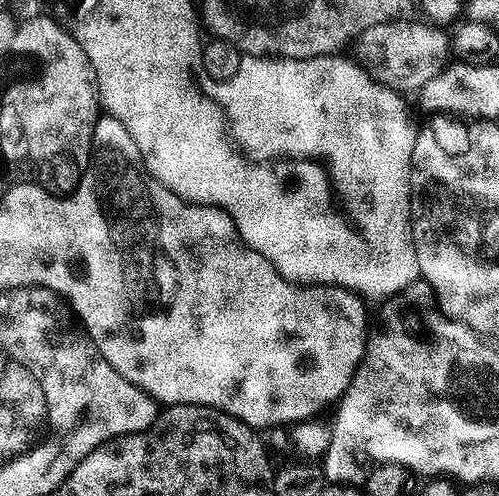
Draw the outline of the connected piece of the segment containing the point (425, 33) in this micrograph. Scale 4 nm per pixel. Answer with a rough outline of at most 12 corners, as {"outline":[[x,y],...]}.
{"outline":[[427,22],[369,26],[354,59],[400,94],[448,63],[449,36]]}

